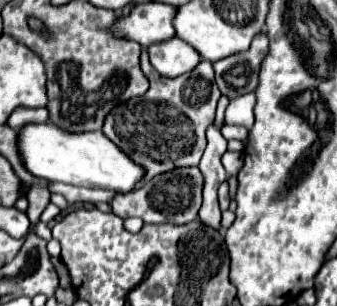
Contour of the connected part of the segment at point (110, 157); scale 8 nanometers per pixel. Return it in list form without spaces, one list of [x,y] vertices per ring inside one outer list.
[[[28,123],[16,135],[16,145],[24,167],[38,179],[60,181],[68,185],[94,187],[94,189],[114,189],[128,193],[134,189],[136,181],[144,177],[144,169],[136,165],[128,155],[124,155],[108,137],[100,131],[70,133],[54,127],[54,123]]]

